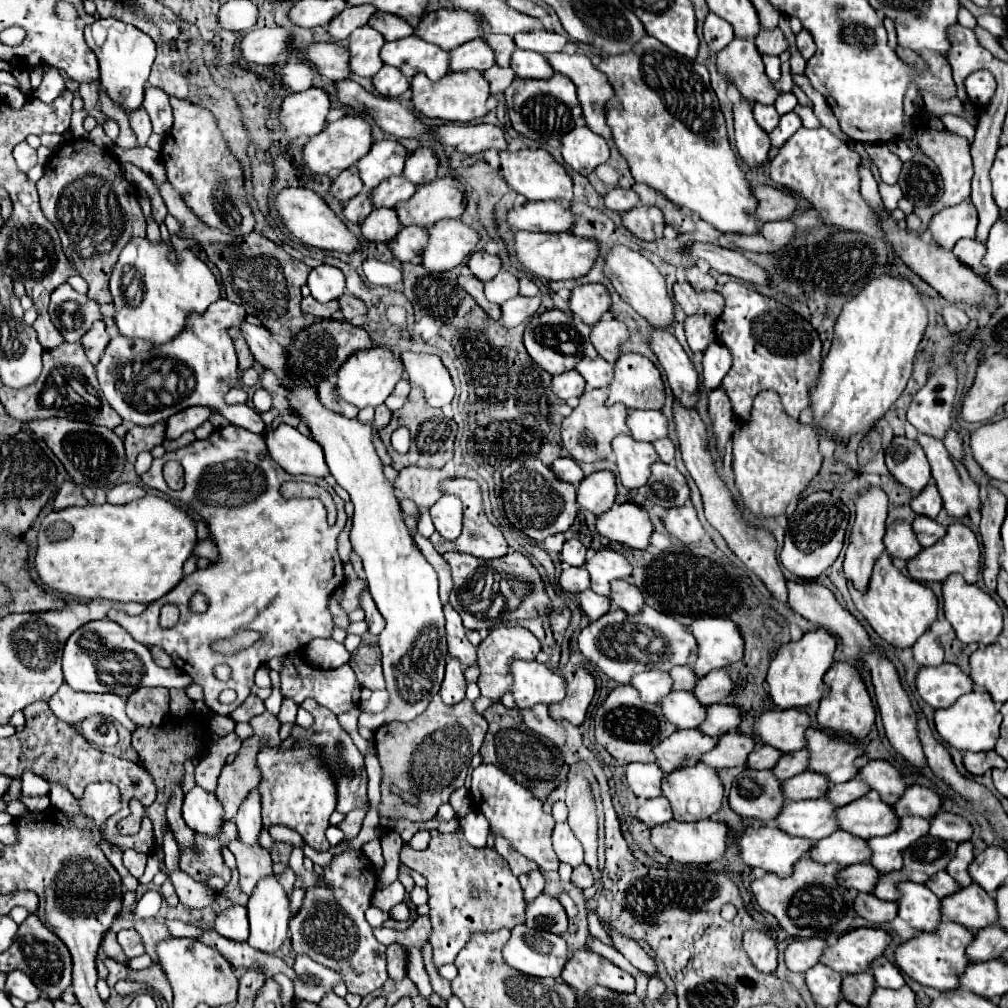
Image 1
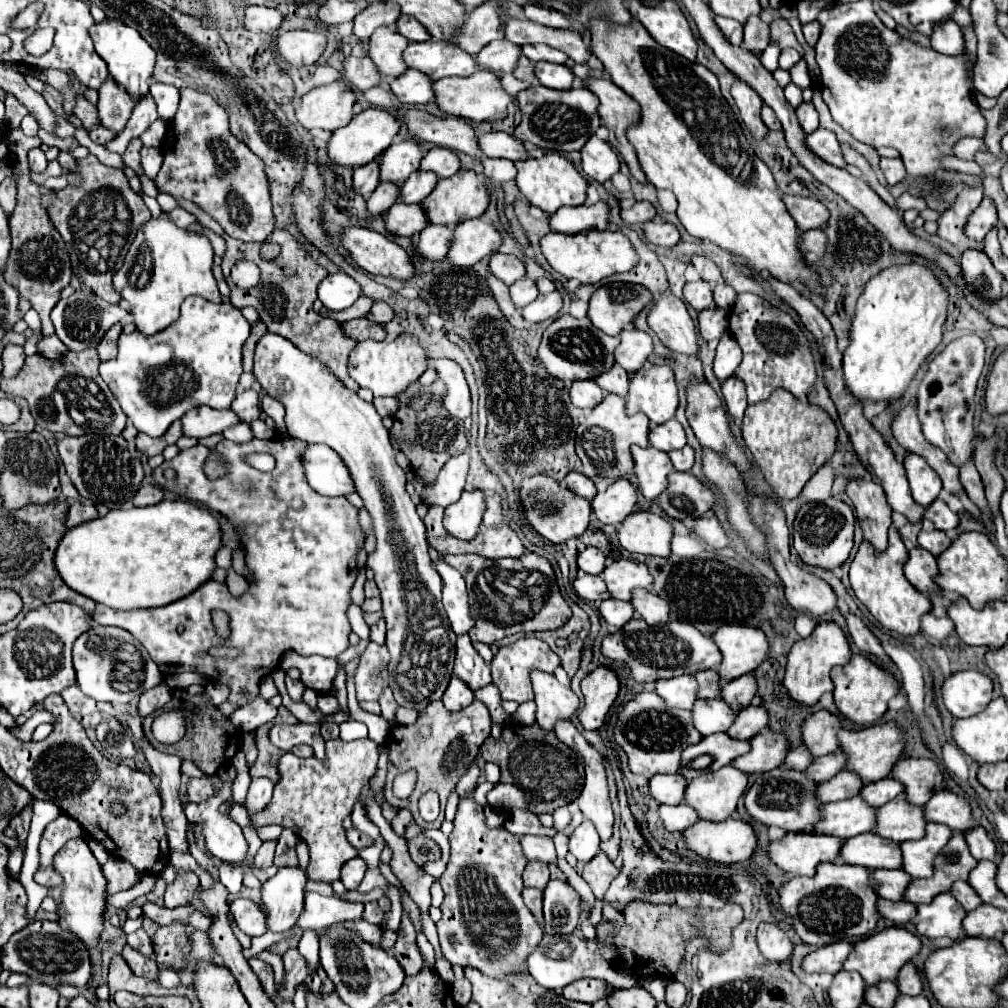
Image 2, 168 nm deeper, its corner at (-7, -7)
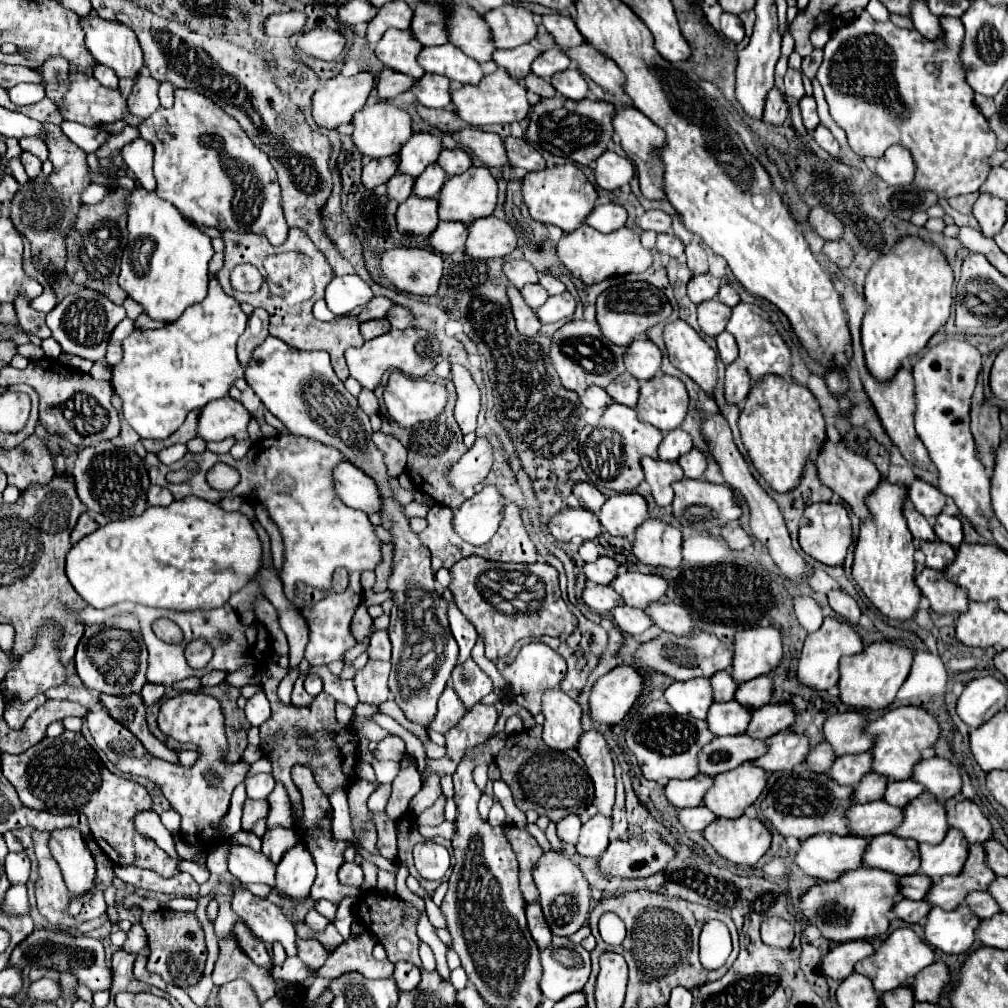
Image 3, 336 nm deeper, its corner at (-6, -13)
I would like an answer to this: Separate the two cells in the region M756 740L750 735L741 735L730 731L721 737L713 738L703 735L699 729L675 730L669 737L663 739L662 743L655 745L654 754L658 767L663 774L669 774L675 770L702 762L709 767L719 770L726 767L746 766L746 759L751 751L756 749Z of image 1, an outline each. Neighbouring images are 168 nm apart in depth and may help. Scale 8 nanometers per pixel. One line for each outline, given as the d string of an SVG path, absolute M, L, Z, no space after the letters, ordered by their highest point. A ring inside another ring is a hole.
M696 728L675 730L662 743L655 745L654 754L663 774L669 774L683 767L696 765L703 753L711 751L716 743L716 738L703 735Z
M730 731L716 738L717 743L711 751L703 753L700 762L719 770L726 767L746 766L746 759L756 749L756 740L750 735Z

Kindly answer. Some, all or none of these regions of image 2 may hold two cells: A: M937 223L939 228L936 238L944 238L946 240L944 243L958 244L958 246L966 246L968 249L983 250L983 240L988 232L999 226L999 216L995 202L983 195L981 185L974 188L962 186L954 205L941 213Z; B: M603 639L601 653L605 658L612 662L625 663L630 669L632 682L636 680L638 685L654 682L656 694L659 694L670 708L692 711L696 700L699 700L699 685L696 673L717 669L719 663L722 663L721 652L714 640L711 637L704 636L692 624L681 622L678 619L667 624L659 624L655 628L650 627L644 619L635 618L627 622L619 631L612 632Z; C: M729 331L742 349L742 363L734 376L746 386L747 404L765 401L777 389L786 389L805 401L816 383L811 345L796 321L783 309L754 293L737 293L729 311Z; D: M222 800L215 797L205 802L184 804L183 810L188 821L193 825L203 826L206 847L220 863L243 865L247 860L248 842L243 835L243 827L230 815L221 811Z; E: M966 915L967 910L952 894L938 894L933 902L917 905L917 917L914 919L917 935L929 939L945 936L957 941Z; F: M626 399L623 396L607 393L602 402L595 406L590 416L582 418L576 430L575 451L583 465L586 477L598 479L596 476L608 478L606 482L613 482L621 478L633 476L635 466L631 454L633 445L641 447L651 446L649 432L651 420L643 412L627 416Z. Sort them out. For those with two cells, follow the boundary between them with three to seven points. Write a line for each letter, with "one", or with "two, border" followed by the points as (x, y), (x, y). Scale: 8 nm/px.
A: two, border (983, 195), (967, 219), (964, 227), (964, 233), (967, 236), (982, 243)
B: two, border (695, 675), (692, 672), (682, 673), (674, 677), (660, 678), (654, 682)
C: one
D: one
E: one
F: one

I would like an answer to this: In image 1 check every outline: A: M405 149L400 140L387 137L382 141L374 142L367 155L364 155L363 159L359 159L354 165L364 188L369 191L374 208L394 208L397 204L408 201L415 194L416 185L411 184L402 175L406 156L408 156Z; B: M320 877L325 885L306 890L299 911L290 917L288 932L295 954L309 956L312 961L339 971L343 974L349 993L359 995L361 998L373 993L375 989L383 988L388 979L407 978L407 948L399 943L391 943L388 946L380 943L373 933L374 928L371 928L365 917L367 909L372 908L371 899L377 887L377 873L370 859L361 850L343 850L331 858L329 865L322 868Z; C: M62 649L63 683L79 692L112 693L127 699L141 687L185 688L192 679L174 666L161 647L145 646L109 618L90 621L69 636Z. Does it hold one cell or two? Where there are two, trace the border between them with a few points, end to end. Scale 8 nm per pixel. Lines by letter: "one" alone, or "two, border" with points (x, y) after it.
A: two, border (401, 175), (390, 176), (369, 191)
B: two, border (386, 946), (385, 965), (388, 978)
C: two, border (148, 646), (151, 657), (157, 664), (163, 667), (174, 666)

